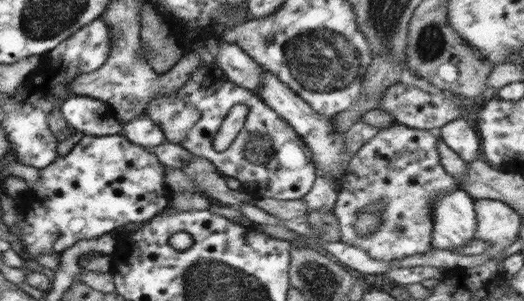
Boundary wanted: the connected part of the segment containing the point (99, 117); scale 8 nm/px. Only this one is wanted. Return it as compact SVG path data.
M73 96L60 110L69 126L85 136L119 135L122 132L122 123L118 123L110 107L98 99Z

